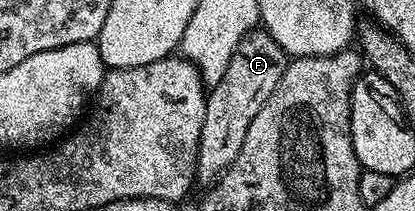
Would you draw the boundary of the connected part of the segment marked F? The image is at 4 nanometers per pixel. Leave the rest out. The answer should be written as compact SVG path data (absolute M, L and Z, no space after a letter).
M263 28L250 31L238 44L234 56L230 56L226 72L222 72L222 80L215 82L206 94L206 116L202 116L202 136L198 140L196 157L197 183L215 183L230 164L234 164L238 152L242 152L242 144L254 116L258 116L258 112L262 112L262 104L270 100L289 61L289 55Z

